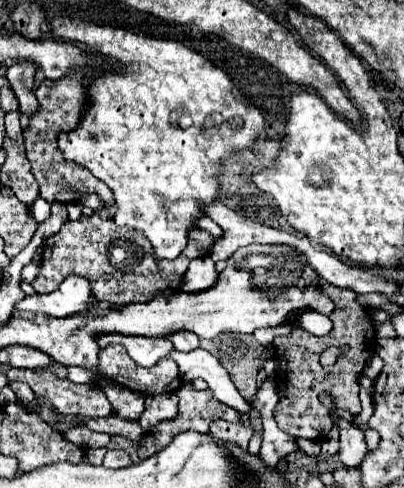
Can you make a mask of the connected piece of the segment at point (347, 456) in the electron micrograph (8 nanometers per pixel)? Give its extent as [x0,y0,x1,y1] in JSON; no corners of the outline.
[339,419,367,467]

